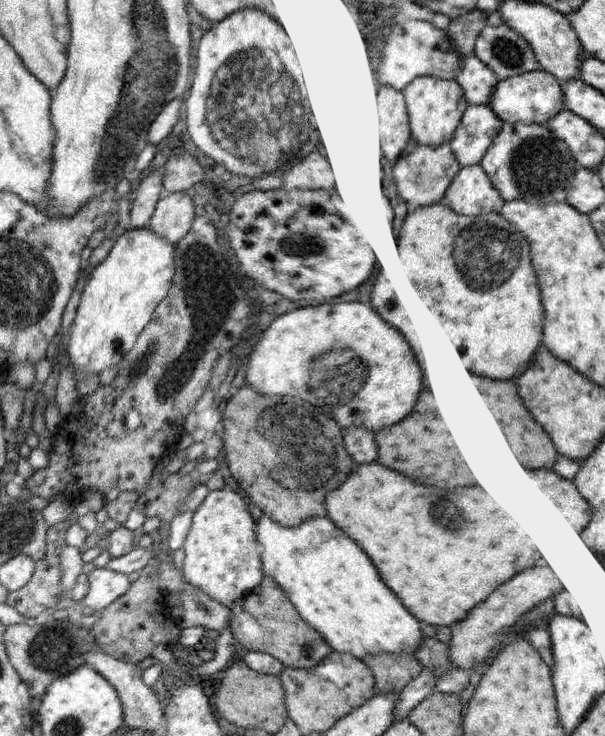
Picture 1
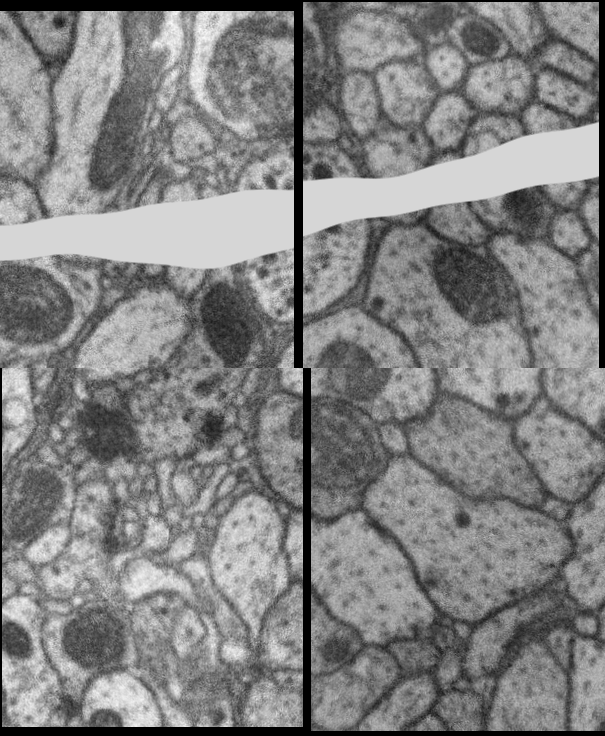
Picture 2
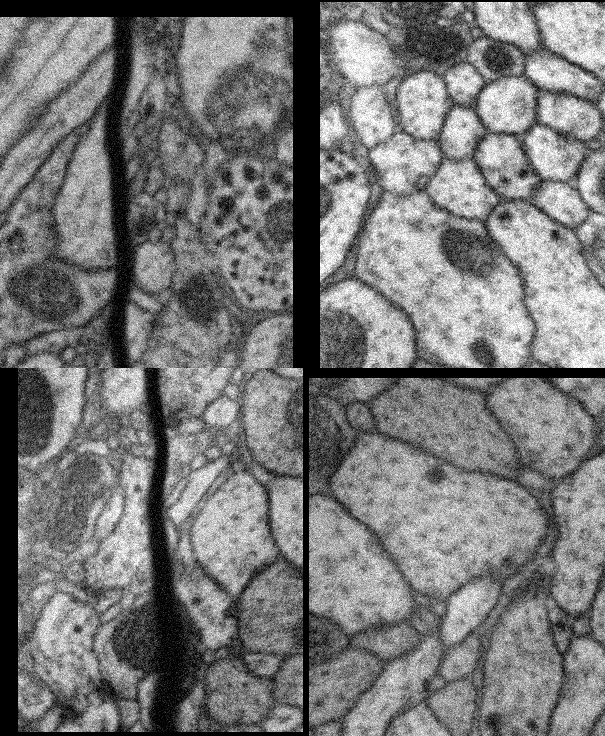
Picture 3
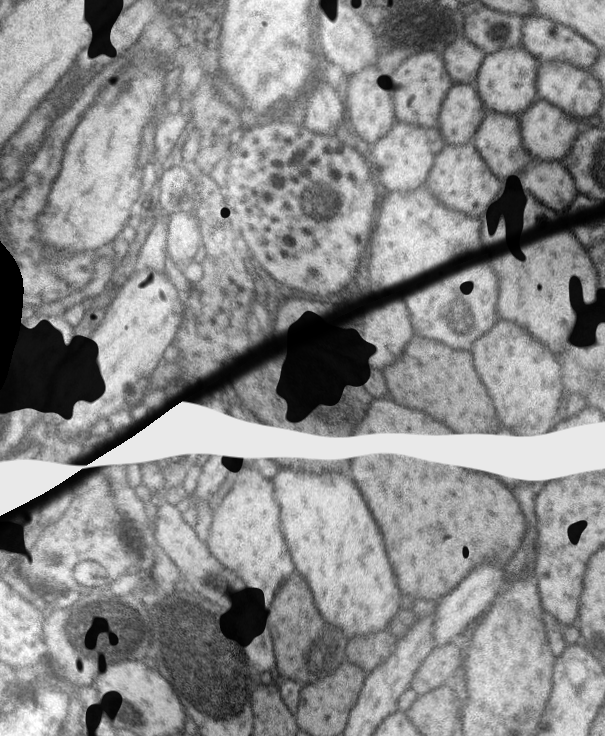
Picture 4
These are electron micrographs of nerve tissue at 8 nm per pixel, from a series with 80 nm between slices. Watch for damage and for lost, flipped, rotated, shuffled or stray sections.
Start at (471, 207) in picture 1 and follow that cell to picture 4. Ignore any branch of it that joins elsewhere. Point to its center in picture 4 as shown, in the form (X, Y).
(460, 178)

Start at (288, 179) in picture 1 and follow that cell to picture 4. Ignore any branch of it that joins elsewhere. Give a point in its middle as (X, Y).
(325, 116)

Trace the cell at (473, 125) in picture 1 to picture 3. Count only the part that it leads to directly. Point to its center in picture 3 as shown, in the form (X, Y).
(463, 132)

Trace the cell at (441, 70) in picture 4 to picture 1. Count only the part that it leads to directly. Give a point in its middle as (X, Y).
(436, 109)

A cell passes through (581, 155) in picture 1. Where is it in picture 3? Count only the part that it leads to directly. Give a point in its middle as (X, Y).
(557, 157)

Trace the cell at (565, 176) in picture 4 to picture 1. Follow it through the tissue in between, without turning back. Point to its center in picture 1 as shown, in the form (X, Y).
(587, 192)

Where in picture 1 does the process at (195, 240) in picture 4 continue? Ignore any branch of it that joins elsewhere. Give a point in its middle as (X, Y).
(173, 216)

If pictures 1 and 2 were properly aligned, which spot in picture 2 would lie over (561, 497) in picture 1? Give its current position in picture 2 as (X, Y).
(552, 536)

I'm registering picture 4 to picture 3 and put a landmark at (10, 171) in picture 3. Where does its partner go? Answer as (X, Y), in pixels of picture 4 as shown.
(7, 158)

